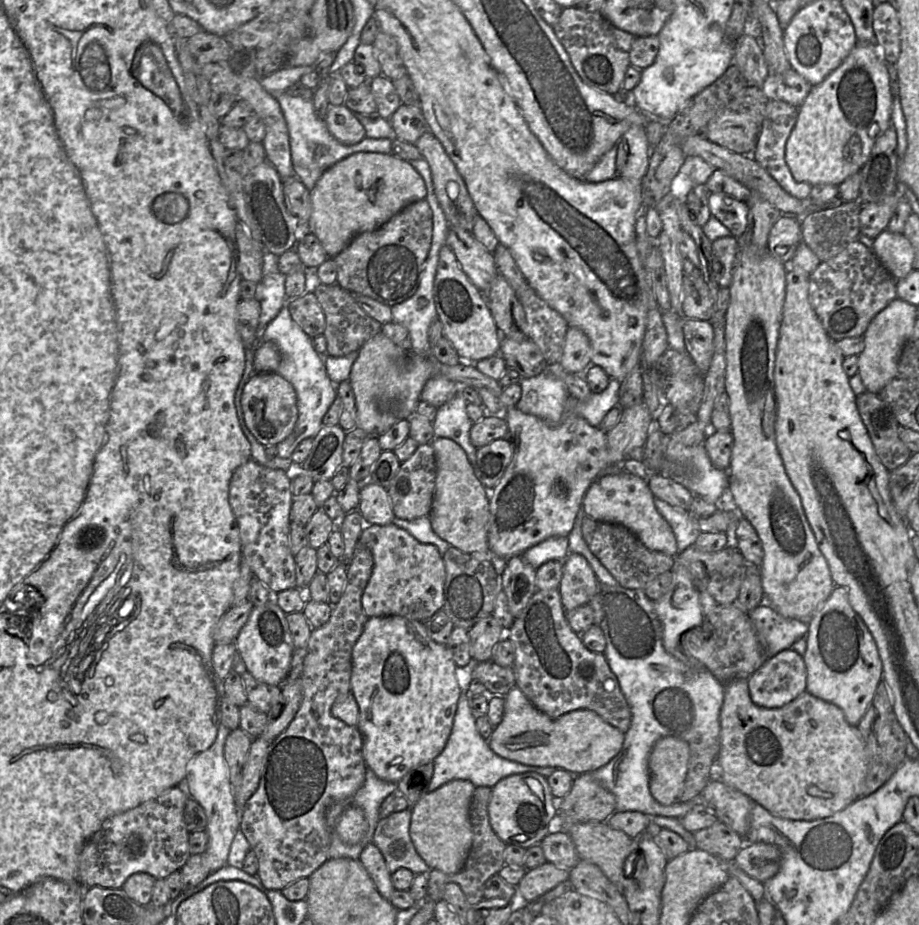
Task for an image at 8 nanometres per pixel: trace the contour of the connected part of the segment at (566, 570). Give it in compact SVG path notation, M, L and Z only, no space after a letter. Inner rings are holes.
M569 553L563 562L563 577L559 585L565 611L588 604L598 592L599 584L587 559L580 554Z

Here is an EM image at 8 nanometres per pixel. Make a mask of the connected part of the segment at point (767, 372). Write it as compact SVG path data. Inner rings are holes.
M738 245L730 302L725 313L725 392L728 395L730 432L733 448L728 469L729 488L743 517L755 528L762 541L764 558L760 575L764 598L785 618L808 621L831 595L833 582L827 560L819 550L814 533L805 516L801 498L791 484L775 442L777 399L774 366L785 299L787 269L781 261L765 253L751 253Z

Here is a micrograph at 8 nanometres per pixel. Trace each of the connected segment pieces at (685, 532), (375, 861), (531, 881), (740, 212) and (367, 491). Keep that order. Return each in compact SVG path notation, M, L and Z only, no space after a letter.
M654 498L654 504L658 512L671 526L677 543L678 552L681 553L694 545L697 537L702 532L697 523L697 517L689 511L674 508L667 502Z
M372 842L362 851L359 859L367 870L379 893L390 901L391 895L395 890L391 873L388 871L385 859L379 848Z
M548 861L539 867L526 870L517 885L517 896L526 905L559 883L568 880L569 872L569 869L557 868Z
M709 194L709 208L712 216L727 227L732 236L739 238L748 225L749 208L746 202L725 194Z
M365 483L361 487L357 511L362 514L366 525L389 525L395 518L387 489L373 483Z

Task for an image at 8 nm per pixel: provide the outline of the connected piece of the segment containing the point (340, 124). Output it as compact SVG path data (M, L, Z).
M344 104L330 105L324 121L329 132L342 144L354 145L366 137L363 125Z

